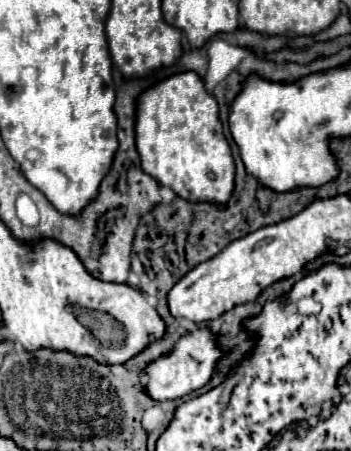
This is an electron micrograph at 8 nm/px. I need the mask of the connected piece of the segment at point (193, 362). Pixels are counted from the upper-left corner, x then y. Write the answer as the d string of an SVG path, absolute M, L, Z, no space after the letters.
M201 327L201 329L195 329L187 335L183 335L175 349L157 357L155 361L151 361L143 373L141 373L141 385L143 385L143 391L153 399L153 401L167 401L167 399L179 399L183 395L189 395L191 391L197 391L201 389L211 377L213 377L213 371L215 371L215 361L221 357L219 349L215 347L215 337L211 335L209 329Z

